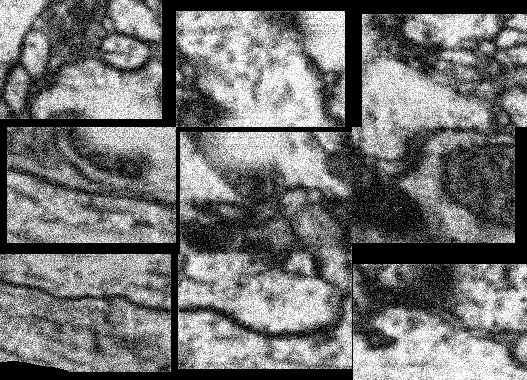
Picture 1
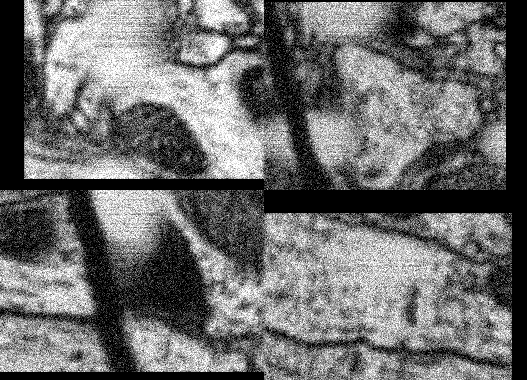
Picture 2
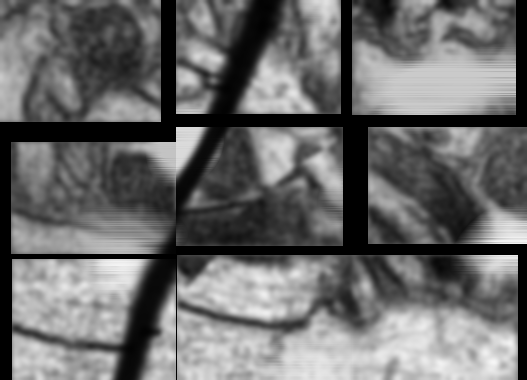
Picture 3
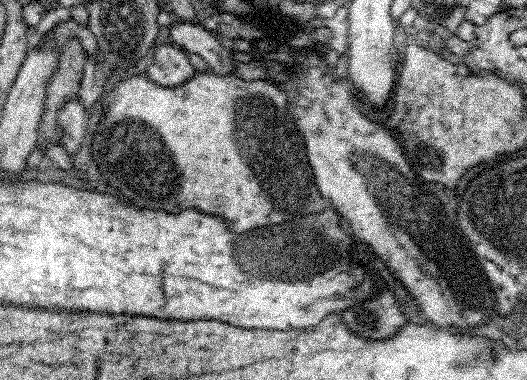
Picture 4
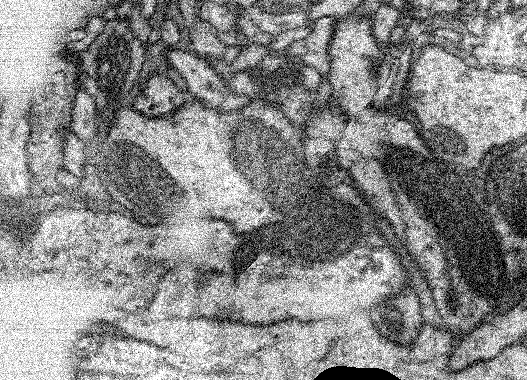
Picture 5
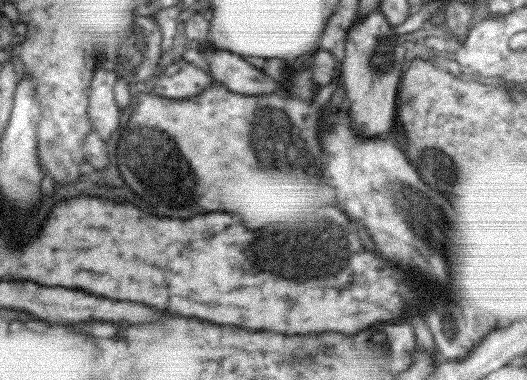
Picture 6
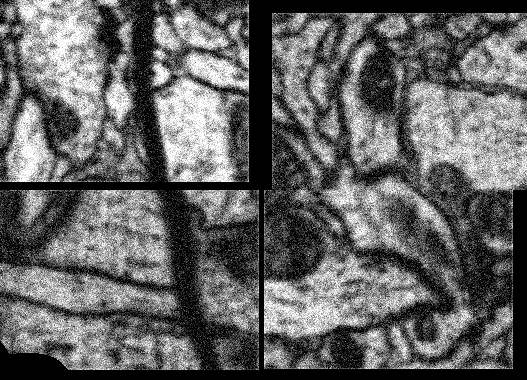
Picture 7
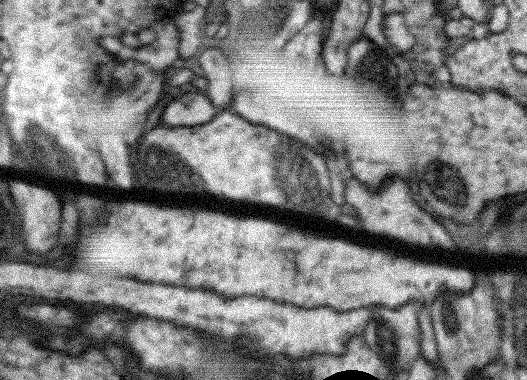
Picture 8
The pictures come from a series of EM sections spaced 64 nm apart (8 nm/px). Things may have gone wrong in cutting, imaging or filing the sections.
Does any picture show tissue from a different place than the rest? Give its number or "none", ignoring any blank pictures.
none

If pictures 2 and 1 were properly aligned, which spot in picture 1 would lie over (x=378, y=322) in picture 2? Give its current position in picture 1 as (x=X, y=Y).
(x=138, y=282)

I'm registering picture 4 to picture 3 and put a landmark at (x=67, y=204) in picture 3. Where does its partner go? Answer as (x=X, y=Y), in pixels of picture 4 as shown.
(x=39, y=162)

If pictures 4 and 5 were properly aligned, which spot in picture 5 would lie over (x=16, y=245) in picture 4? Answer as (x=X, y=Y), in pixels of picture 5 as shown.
(x=16, y=264)

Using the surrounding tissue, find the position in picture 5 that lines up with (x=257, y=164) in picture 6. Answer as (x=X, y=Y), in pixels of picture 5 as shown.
(x=251, y=177)

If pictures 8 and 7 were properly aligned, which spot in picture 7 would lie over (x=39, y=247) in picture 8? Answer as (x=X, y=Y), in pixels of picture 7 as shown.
(x=21, y=228)

